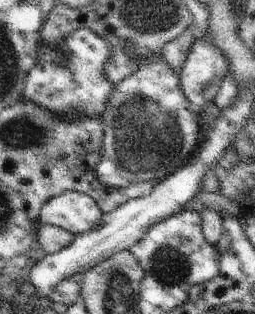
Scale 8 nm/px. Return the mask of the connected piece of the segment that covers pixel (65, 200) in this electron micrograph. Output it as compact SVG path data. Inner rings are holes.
M70 190L49 199L40 210L40 225L53 225L74 236L101 224L103 213L97 203L84 192Z

